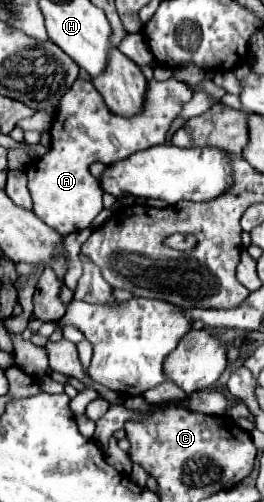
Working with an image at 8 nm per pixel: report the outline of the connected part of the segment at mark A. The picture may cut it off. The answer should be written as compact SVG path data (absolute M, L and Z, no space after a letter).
M170 78L166 82L148 82L148 110L128 122L116 116L98 90L84 80L76 80L60 100L60 112L52 122L52 148L40 160L26 166L28 190L34 196L34 213L62 236L84 230L104 210L102 188L90 174L92 162L118 162L134 152L164 144L166 132L180 112L180 106L192 98L192 90Z

